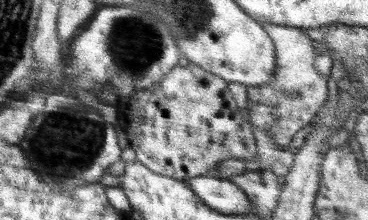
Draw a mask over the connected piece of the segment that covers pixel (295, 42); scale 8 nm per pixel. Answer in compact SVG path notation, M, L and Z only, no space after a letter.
M266 22L262 23L262 26L266 29L268 36L275 42L278 61L271 82L260 86L247 86L247 108L252 108L256 104L268 104L268 106L276 108L275 122L271 125L271 128L267 129L267 133L273 139L275 145L280 148L288 148L292 139L296 139L296 135L300 135L300 129L306 127L312 121L312 117L316 115L320 105L326 101L328 85L326 85L326 79L322 79L316 73L316 69L312 67L312 61L314 61L318 51L314 53L312 41L302 33L302 29Z

